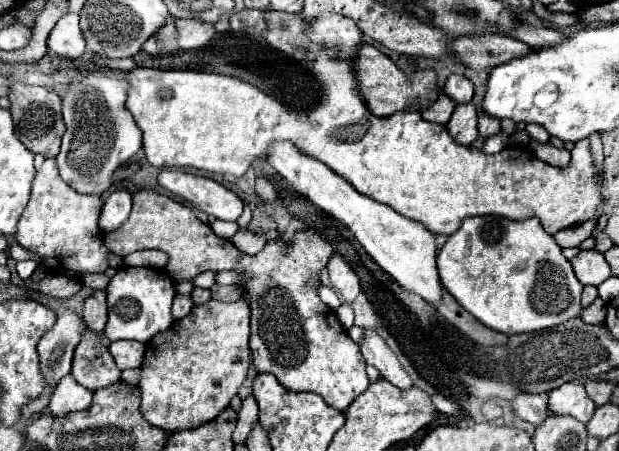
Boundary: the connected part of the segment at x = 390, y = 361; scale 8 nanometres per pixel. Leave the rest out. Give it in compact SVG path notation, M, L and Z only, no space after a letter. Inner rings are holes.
M366 329L366 337L364 337L360 351L362 351L366 363L374 365L384 379L388 379L390 383L394 383L400 389L412 387L412 379L402 369L398 357L392 353L392 349L386 345L386 341L374 329Z

